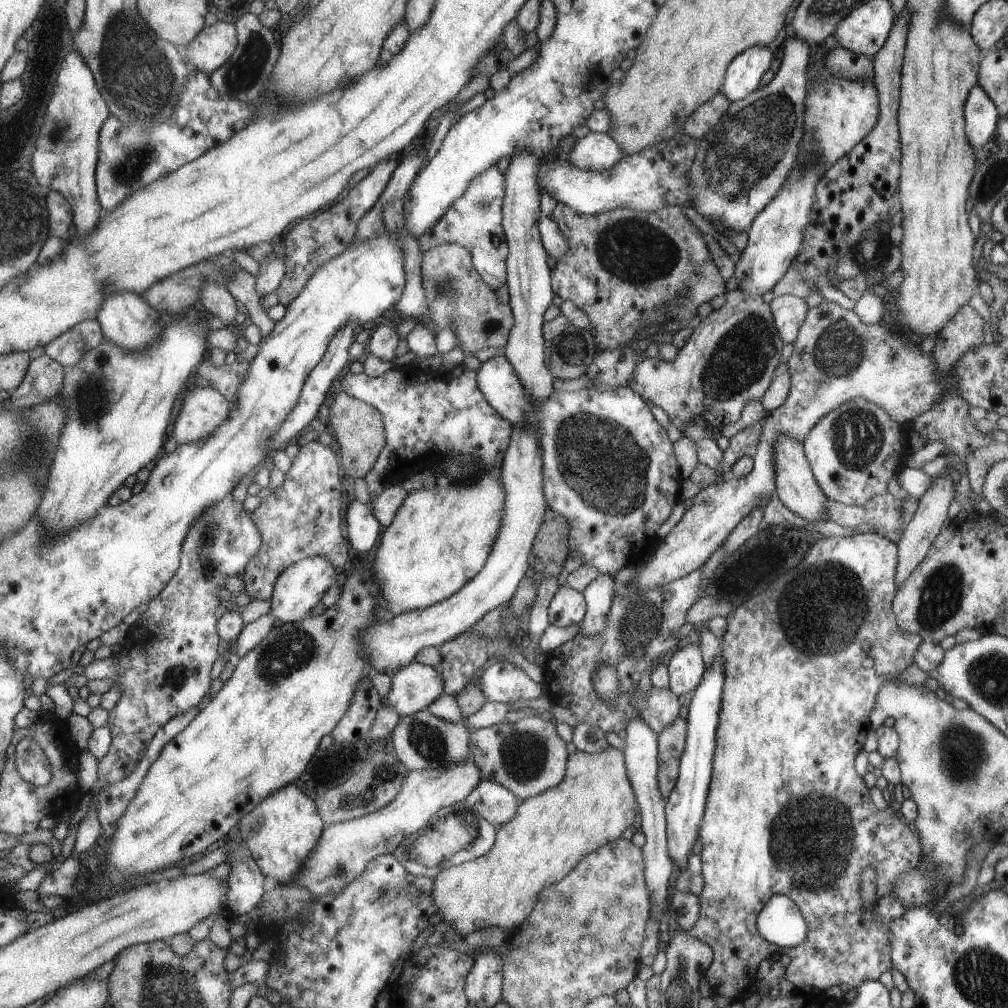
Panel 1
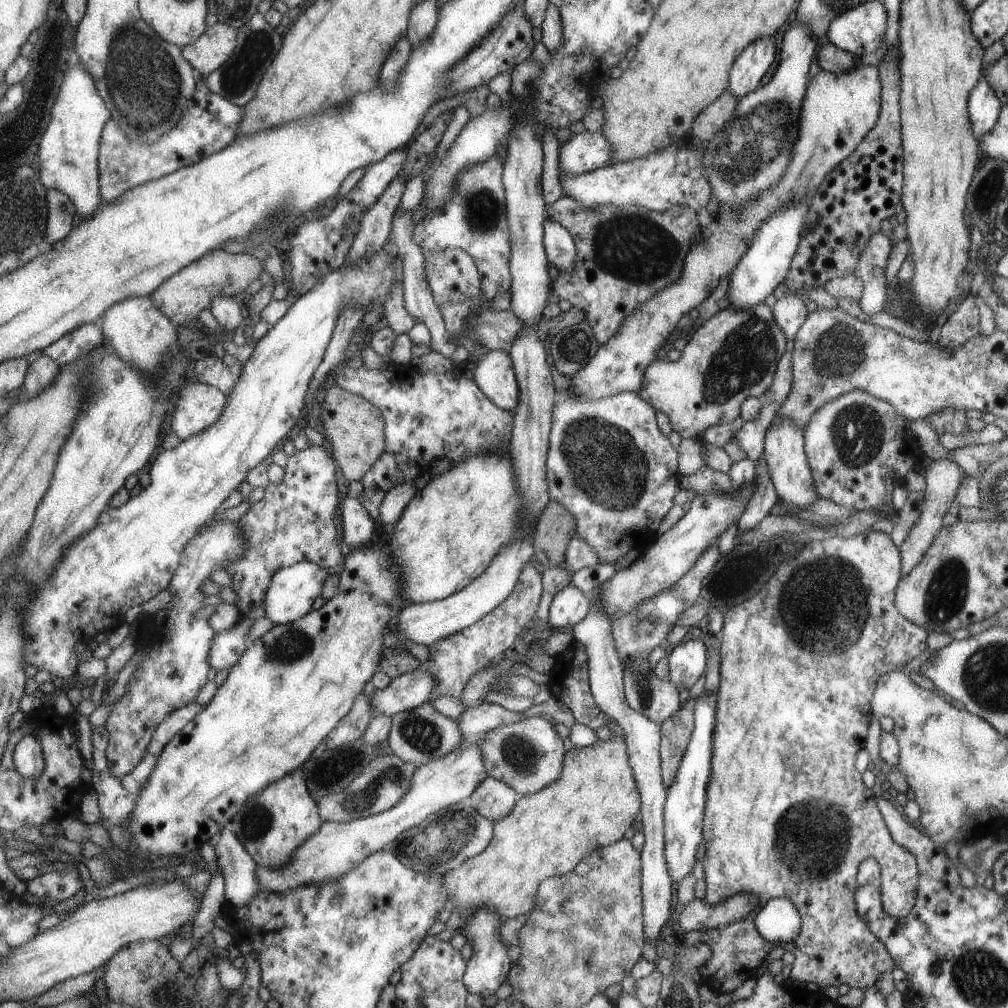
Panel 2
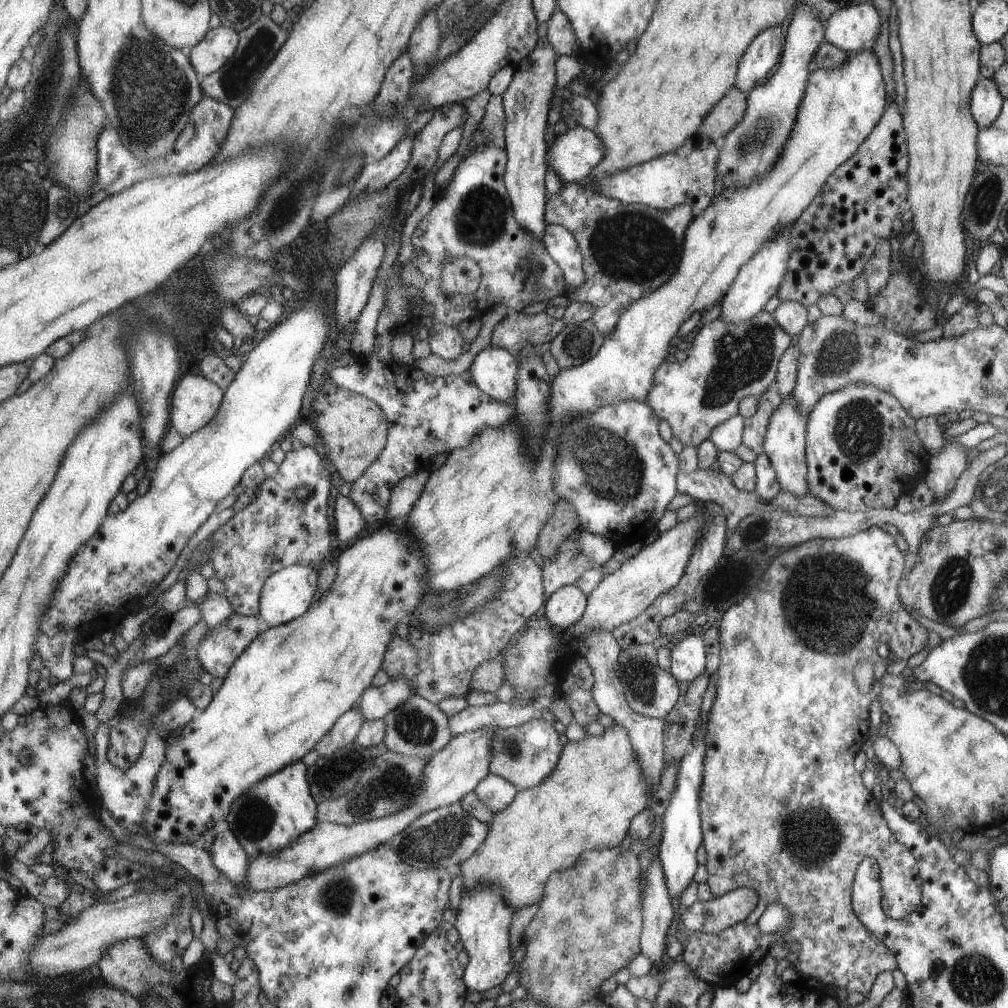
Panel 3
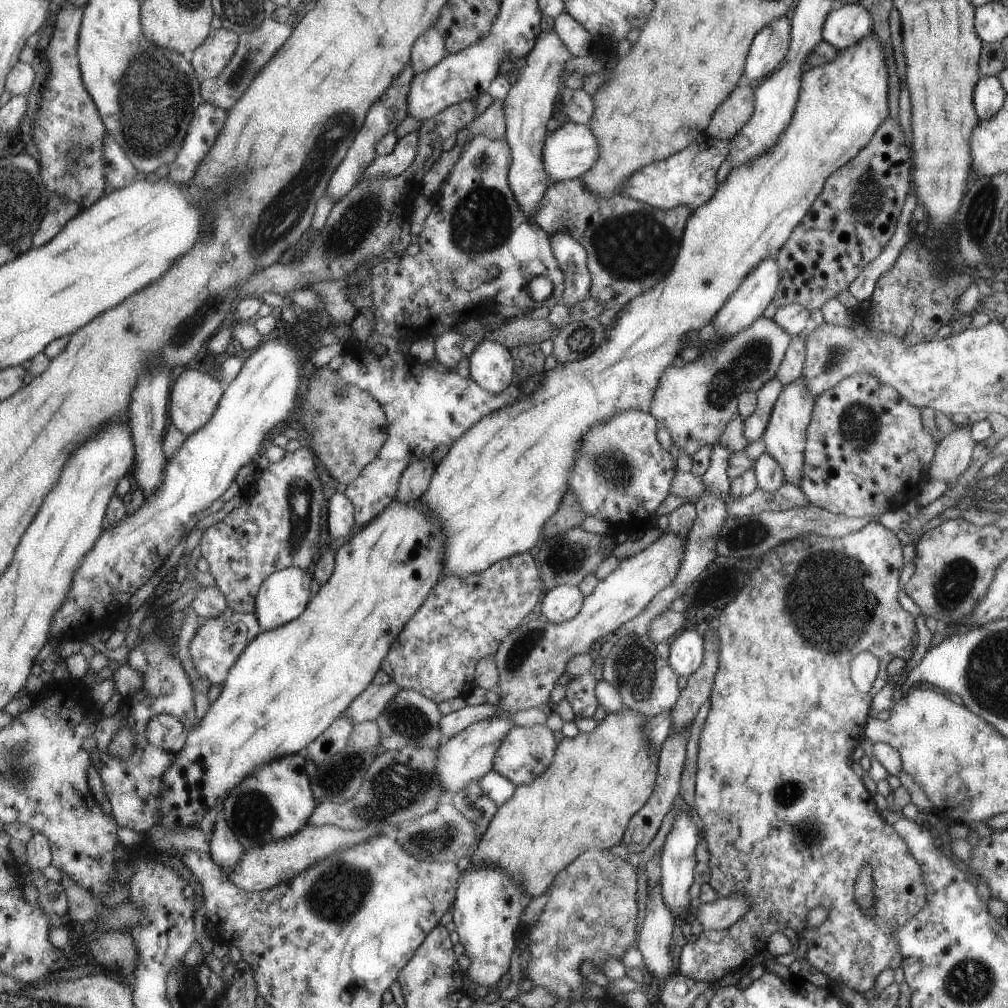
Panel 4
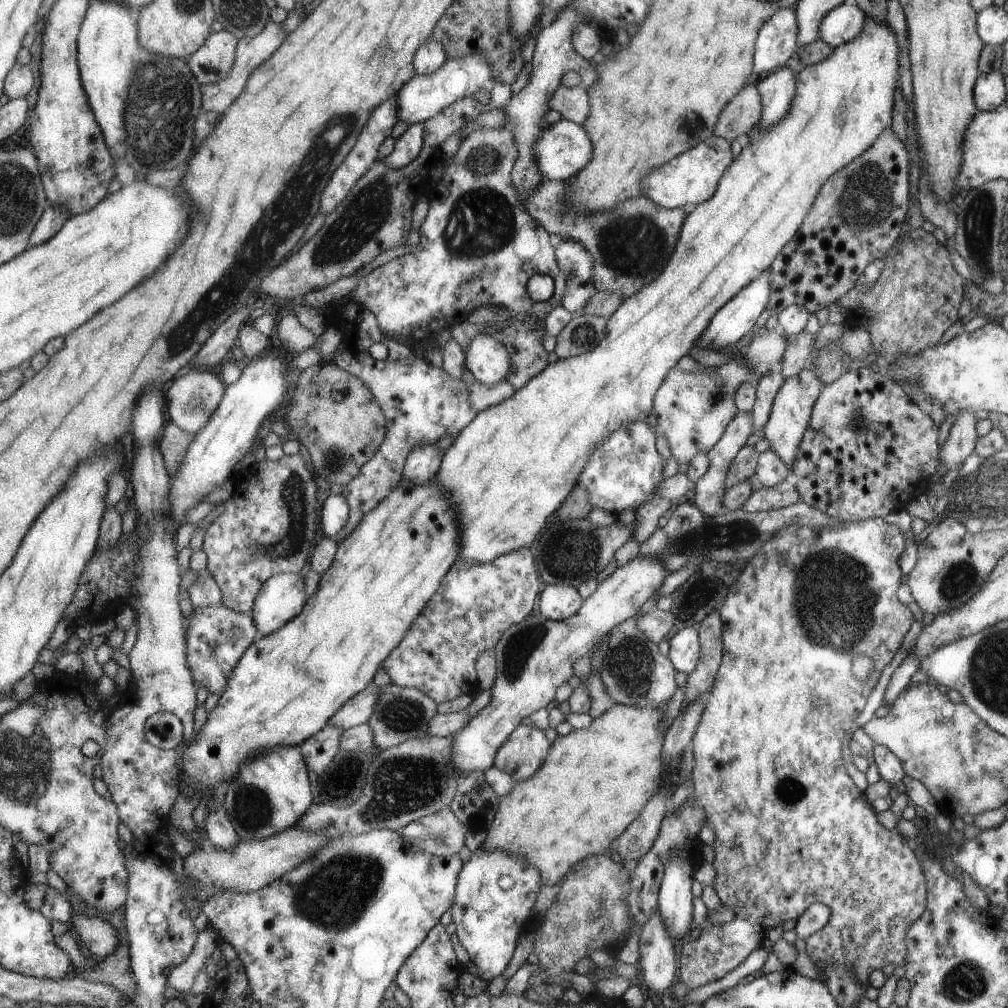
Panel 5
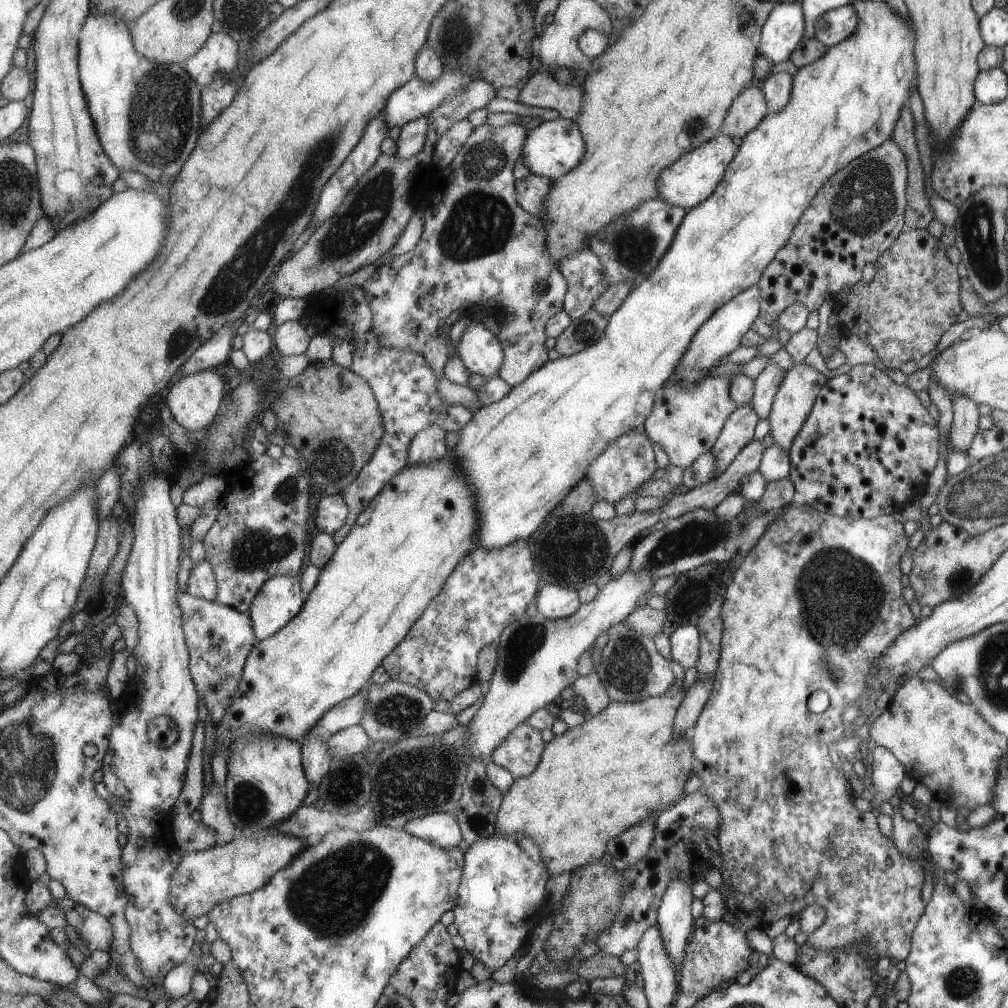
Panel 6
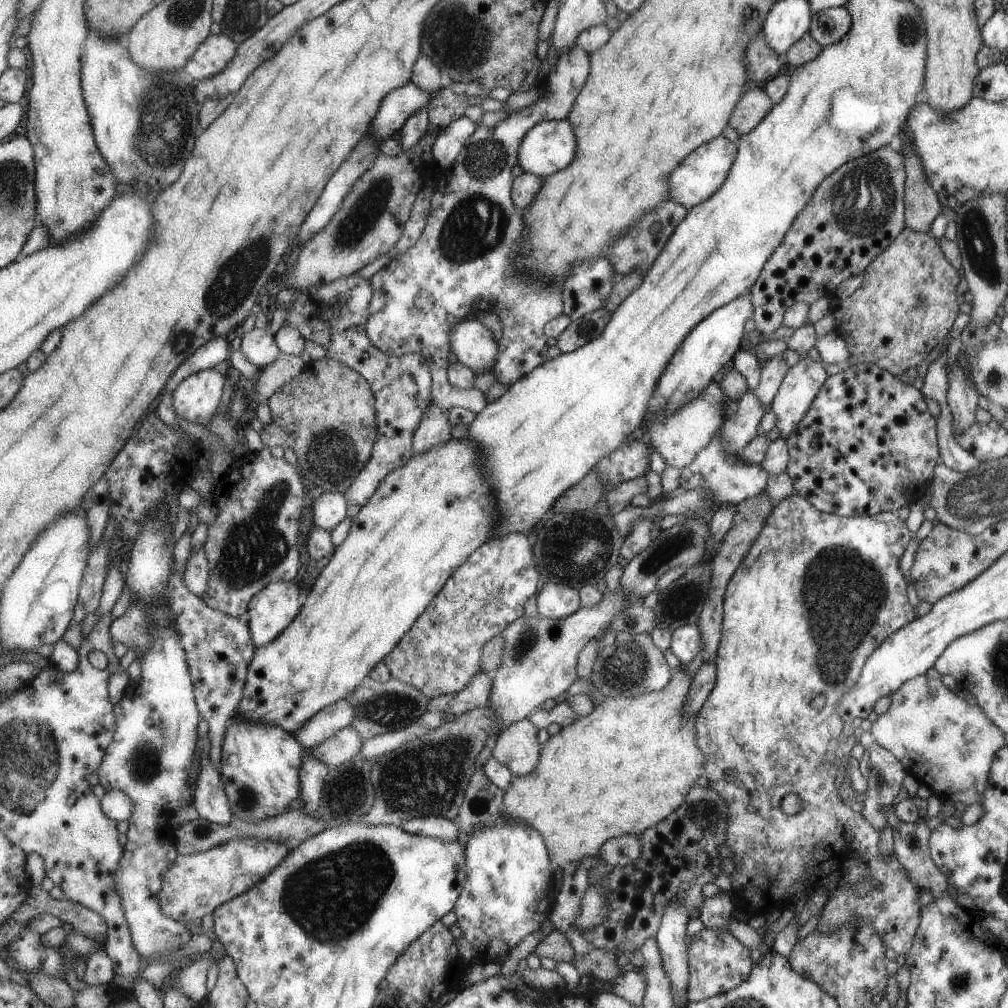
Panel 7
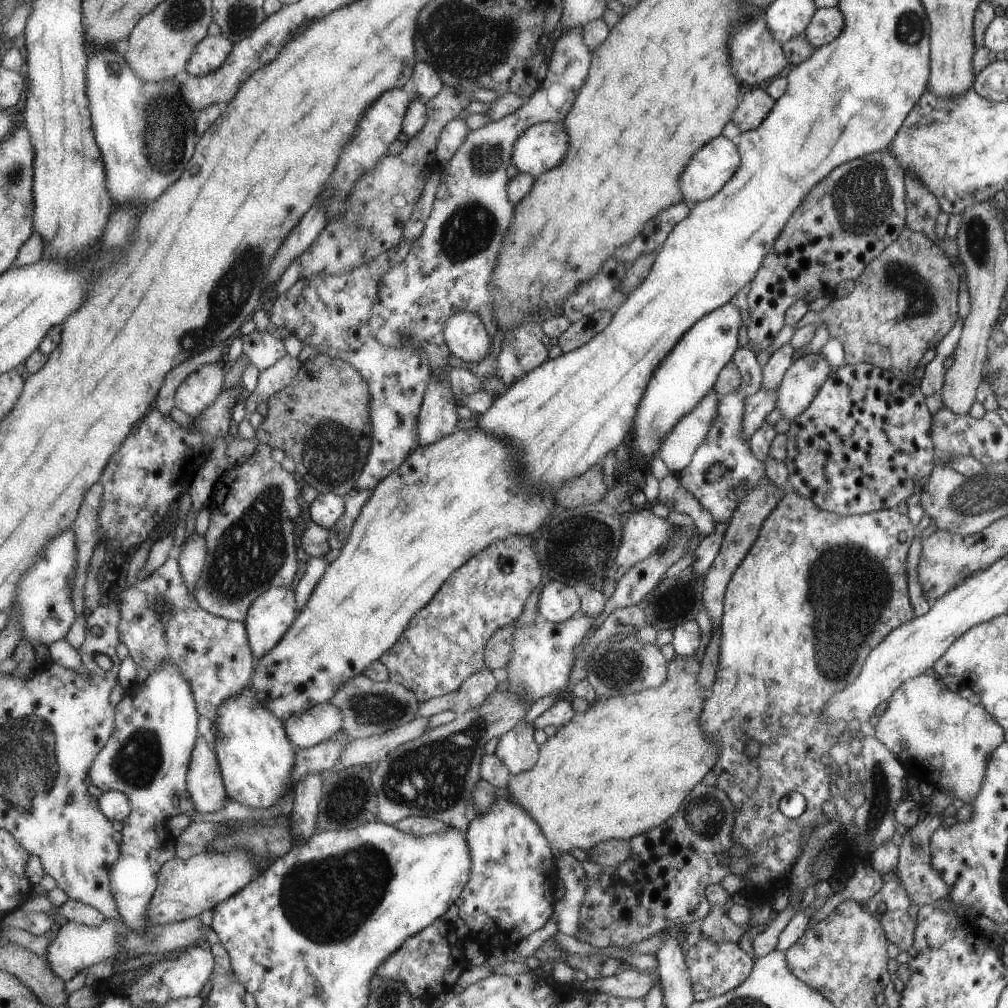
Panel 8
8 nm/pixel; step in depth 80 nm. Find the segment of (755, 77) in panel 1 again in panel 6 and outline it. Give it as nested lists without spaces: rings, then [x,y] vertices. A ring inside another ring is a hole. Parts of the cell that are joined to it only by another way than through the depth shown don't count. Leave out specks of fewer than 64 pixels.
[[[800,1],[778,4],[761,28],[756,56],[763,56],[771,64],[783,62],[803,36],[804,12],[801,12]]]

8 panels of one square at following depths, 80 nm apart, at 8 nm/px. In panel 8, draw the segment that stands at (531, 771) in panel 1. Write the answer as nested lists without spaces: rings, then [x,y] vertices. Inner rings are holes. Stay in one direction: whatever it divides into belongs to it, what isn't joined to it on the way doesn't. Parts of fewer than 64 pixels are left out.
[[[521,720],[515,728],[500,737],[496,756],[513,775],[529,772],[539,762],[540,746],[535,740],[535,726]]]

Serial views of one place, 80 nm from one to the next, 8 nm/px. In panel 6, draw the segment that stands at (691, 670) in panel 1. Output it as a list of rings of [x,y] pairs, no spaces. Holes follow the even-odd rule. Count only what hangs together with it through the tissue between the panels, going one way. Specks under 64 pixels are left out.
[[[683,625],[671,631],[670,653],[685,670],[695,666],[698,657],[698,630],[693,625]]]

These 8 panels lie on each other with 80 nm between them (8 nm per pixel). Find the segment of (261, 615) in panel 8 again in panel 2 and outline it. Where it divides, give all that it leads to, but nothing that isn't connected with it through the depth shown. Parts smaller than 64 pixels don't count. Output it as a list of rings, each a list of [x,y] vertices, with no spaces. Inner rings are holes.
[[[302,561],[291,567],[285,567],[273,576],[273,582],[269,586],[269,592],[265,596],[266,618],[275,625],[283,625],[296,622],[311,612],[311,605],[317,596],[323,594],[325,582],[331,570],[323,568],[315,562]]]

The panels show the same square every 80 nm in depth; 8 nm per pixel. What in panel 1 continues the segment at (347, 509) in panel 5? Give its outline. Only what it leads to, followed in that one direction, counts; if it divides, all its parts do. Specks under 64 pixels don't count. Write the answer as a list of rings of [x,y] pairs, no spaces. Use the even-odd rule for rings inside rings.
[[[351,499],[346,527],[350,545],[358,557],[364,557],[377,544],[382,525],[373,516],[369,504],[365,506],[363,502]]]

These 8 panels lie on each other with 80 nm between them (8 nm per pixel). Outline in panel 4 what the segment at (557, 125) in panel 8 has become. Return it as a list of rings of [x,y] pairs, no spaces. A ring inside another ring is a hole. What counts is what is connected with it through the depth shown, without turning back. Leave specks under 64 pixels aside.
[[[570,121],[550,133],[545,142],[545,165],[553,182],[581,178],[599,155],[592,130]]]

